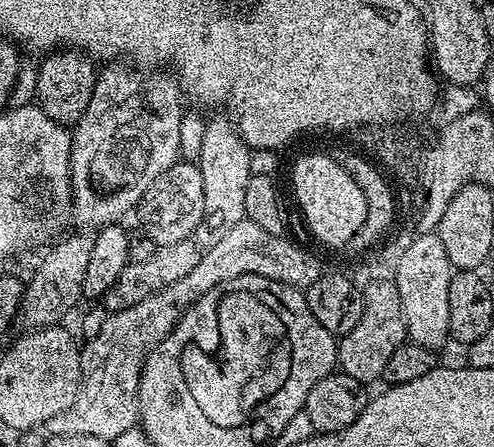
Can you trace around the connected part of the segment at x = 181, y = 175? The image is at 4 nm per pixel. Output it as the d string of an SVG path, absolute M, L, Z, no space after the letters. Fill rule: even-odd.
M178 161L146 193L140 198L138 214L143 234L149 235L154 242L165 247L174 245L183 239L192 239L198 229L198 221L202 221L202 173L196 163Z

